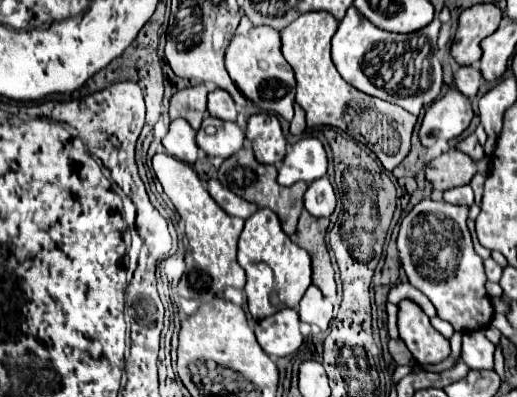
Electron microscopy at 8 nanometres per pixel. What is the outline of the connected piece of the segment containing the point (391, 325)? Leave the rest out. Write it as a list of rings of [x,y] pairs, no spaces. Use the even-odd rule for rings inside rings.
[[[387,303],[387,331],[391,339],[397,339],[397,305]]]

